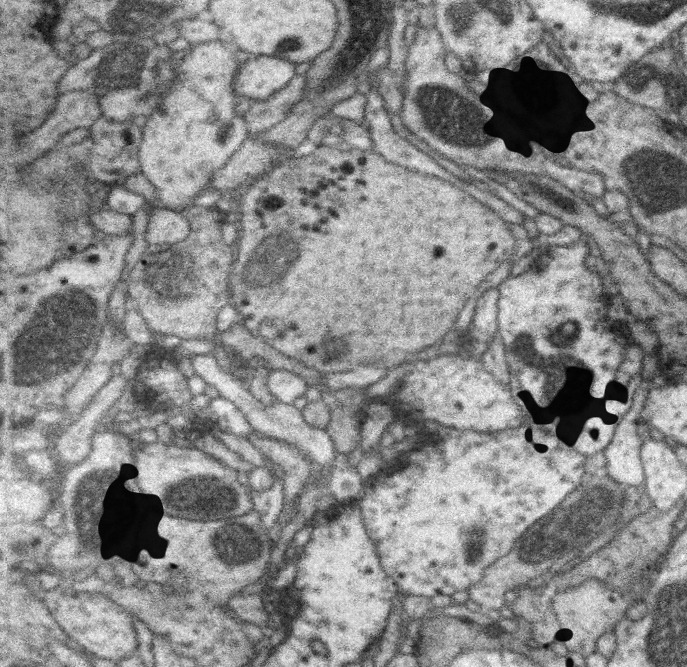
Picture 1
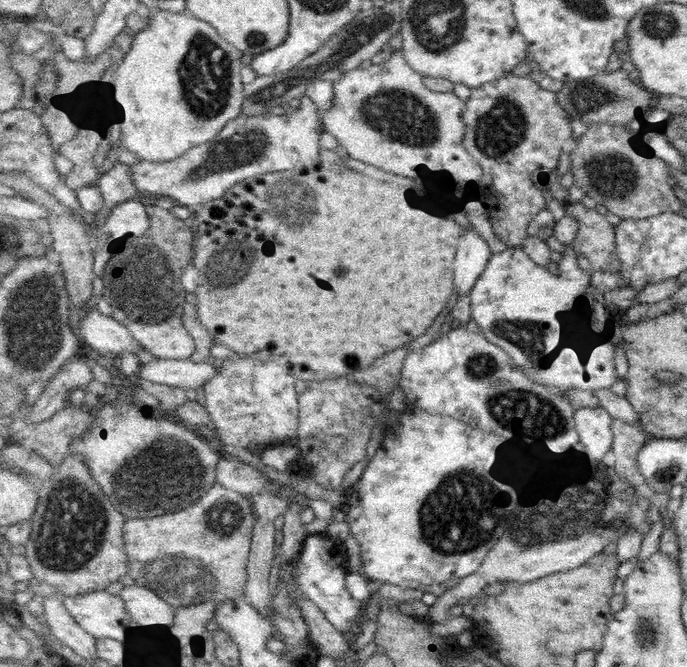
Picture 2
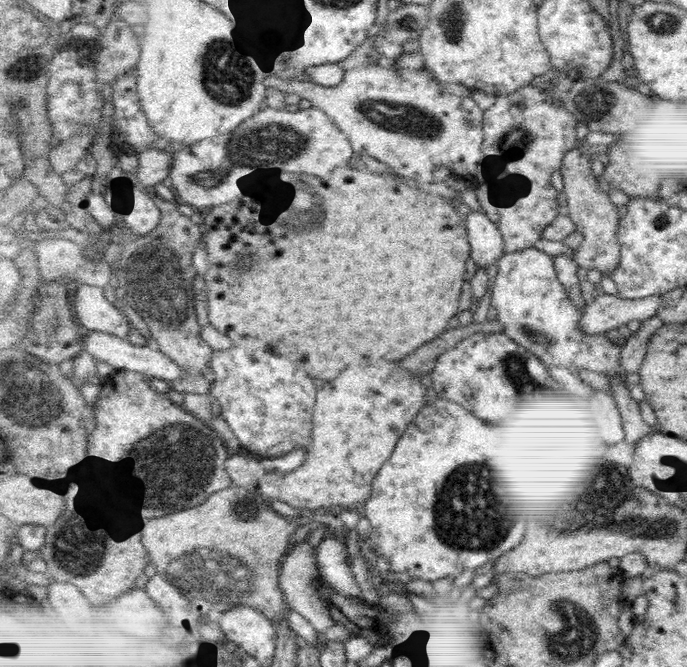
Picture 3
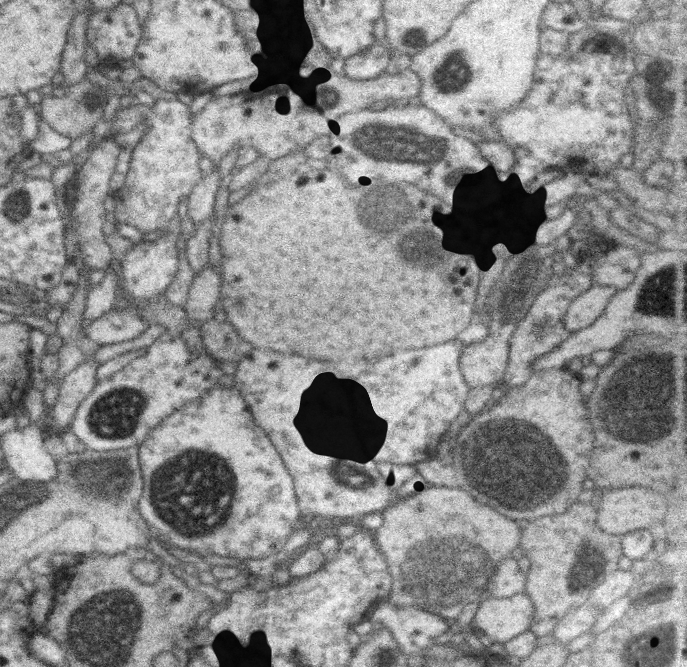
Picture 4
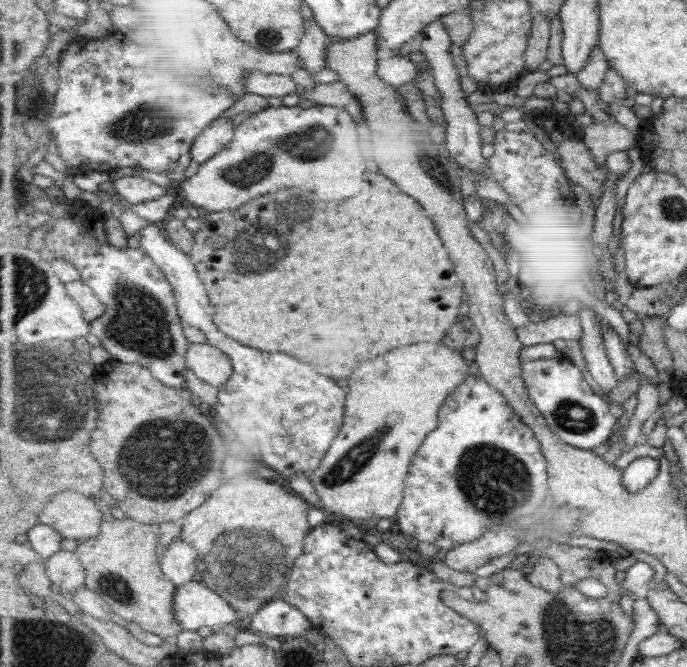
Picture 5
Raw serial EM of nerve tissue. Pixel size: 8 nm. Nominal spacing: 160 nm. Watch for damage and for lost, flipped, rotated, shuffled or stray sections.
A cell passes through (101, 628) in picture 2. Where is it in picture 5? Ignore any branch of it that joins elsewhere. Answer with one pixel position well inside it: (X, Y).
(197, 605)

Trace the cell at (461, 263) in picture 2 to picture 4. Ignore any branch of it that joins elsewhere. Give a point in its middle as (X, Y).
(200, 201)

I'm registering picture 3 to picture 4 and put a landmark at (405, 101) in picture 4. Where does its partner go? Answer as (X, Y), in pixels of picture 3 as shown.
(274, 100)

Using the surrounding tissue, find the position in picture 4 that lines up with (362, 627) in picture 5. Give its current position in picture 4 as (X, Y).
(324, 627)

